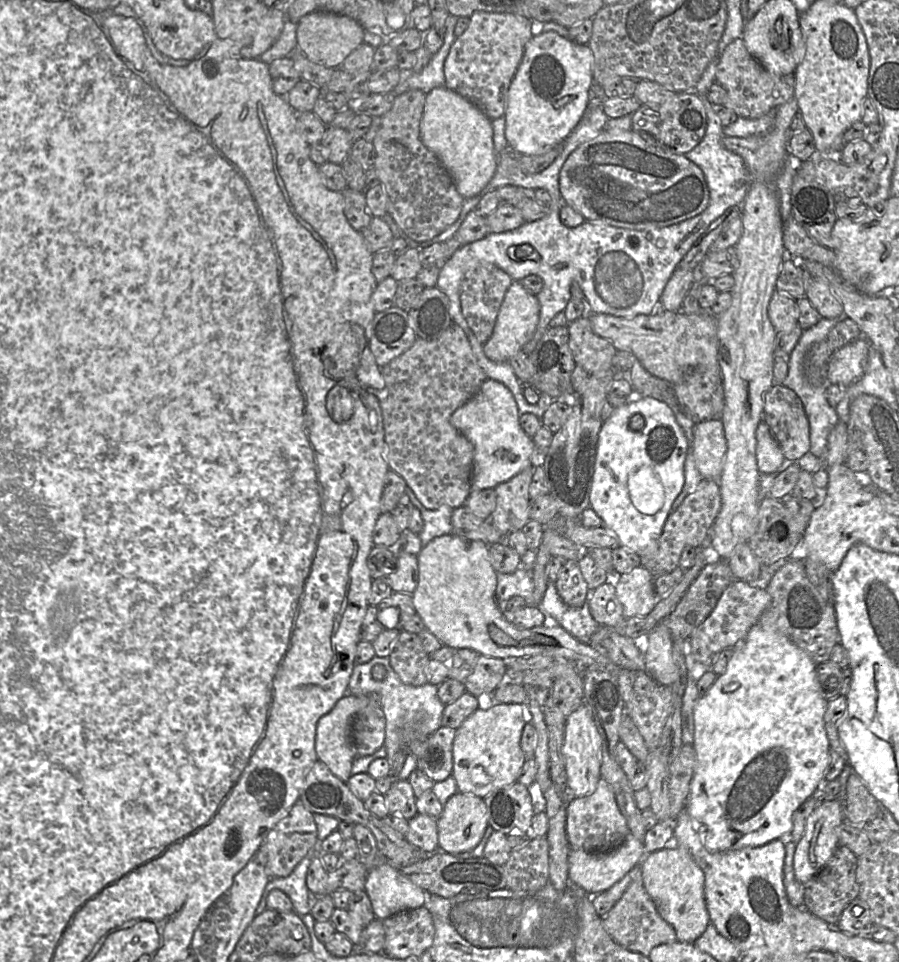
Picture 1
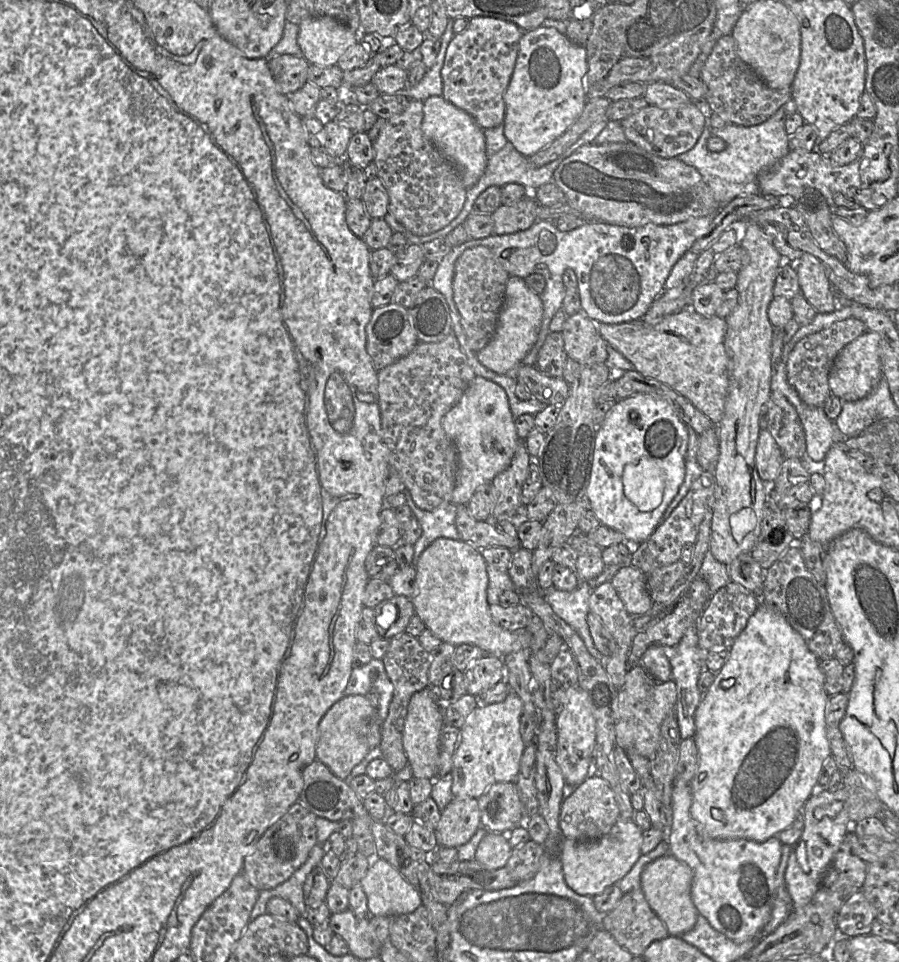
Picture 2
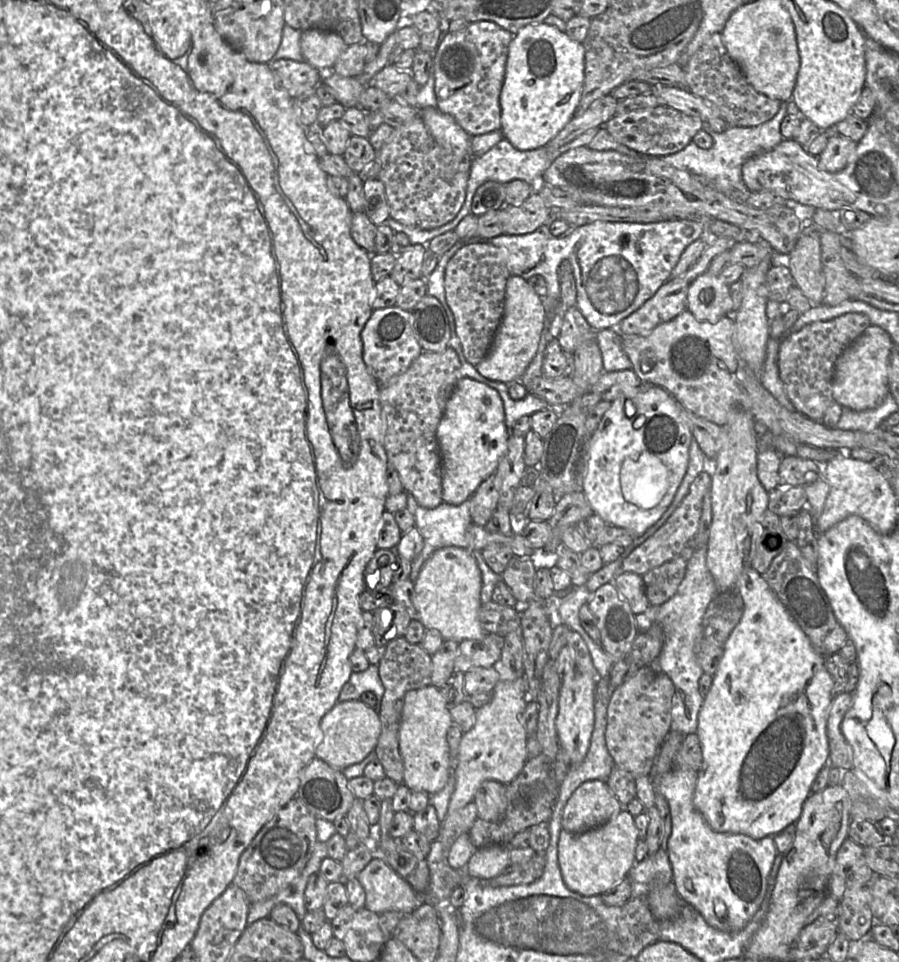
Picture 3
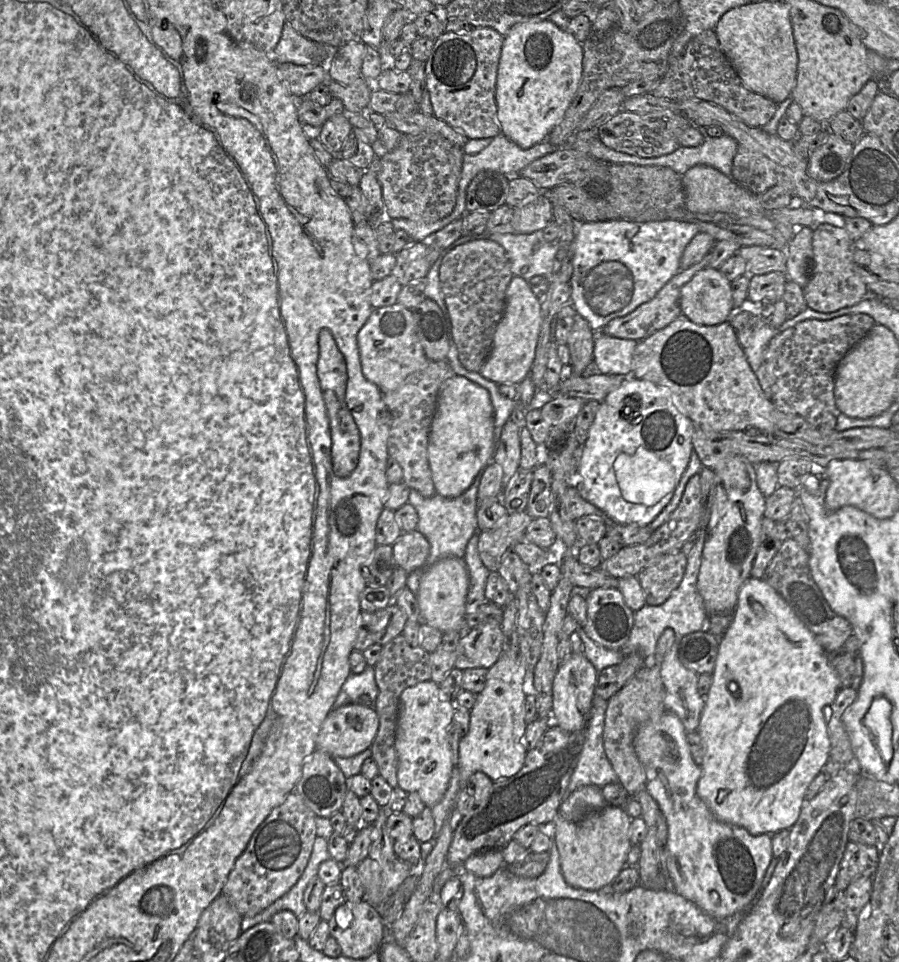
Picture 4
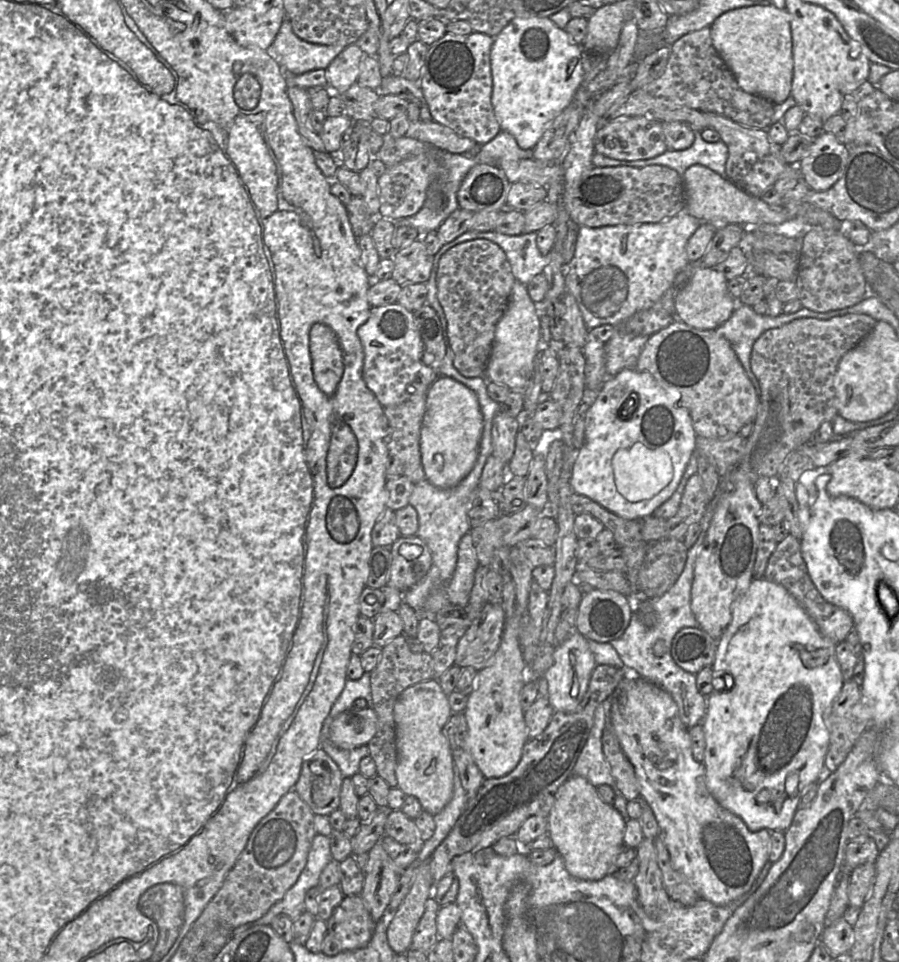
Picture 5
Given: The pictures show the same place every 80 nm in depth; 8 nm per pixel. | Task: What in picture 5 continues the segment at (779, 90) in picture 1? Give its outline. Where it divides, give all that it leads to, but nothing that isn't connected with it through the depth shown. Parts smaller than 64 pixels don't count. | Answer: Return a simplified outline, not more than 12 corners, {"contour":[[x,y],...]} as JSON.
{"contour":[[710,28],[671,46],[664,73],[606,121],[676,104],[767,129],[774,105],[743,91]]}

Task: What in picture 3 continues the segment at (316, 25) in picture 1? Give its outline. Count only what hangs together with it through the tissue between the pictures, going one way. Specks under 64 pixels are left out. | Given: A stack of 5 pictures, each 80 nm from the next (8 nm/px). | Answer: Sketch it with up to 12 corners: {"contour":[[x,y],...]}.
{"contour":[[302,32],[305,61],[325,72],[348,45],[335,32]]}

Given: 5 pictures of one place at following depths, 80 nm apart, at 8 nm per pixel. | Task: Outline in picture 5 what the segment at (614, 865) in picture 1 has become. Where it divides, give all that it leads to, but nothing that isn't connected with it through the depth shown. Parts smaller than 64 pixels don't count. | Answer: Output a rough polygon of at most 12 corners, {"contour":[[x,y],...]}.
{"contour":[[572,775],[547,833],[567,872],[612,874],[626,821]]}

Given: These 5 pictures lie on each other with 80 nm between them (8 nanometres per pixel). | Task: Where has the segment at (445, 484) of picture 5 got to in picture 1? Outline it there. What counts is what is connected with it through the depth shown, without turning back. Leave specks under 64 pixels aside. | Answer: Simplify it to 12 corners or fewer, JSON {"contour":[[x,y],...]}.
{"contour":[[486,379],[450,417],[474,447],[472,491],[538,461],[511,391]]}

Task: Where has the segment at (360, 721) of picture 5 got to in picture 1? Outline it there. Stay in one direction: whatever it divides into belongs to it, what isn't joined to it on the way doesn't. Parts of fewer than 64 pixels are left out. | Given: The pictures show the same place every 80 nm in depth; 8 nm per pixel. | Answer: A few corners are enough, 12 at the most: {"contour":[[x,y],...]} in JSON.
{"contour":[[344,695],[316,727],[319,761],[343,782],[357,757],[351,724],[367,695]]}

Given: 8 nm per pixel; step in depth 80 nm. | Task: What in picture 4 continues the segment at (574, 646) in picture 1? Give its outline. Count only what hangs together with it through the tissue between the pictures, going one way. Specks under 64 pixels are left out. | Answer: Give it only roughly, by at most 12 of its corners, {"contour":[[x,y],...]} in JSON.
{"contour":[[463,559],[423,568],[420,622],[464,633],[469,574]]}

